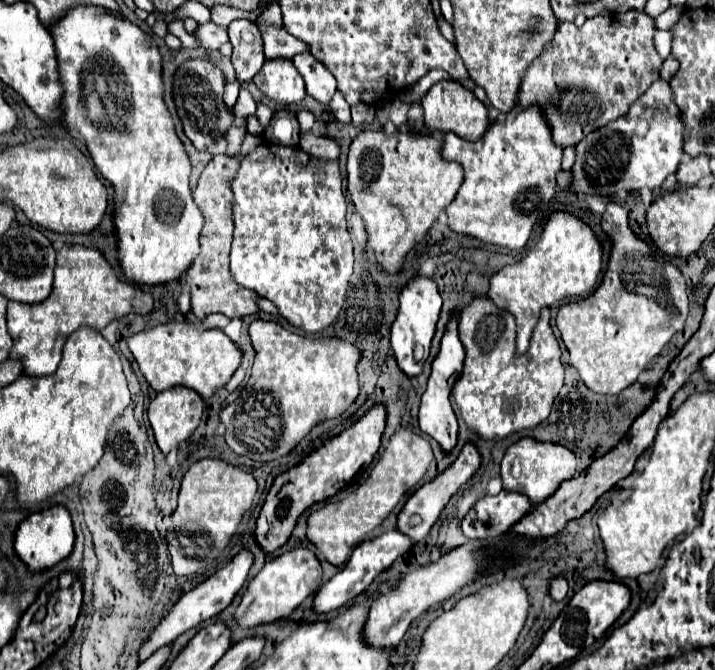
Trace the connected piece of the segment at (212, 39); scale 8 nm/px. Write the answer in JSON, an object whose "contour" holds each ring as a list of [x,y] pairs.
{"contour":[[[215,22],[201,24],[201,26],[197,28],[195,36],[199,38],[199,46],[201,46],[201,48],[207,48],[207,50],[219,50],[225,42],[229,42],[227,28],[217,26]]]}

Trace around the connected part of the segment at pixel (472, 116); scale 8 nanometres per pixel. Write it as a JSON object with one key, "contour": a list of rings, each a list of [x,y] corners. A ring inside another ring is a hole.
{"contour":[[[437,82],[429,88],[427,96],[421,100],[423,118],[429,132],[455,132],[463,140],[479,140],[489,128],[487,108],[475,98],[475,94],[463,88],[459,82]]]}

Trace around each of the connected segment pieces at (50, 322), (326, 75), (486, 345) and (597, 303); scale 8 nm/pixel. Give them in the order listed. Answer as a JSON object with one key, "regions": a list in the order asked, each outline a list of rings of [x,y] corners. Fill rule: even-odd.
{"regions":[[[[69,246],[57,252],[55,282],[53,292],[47,300],[39,304],[7,304],[7,330],[13,338],[13,348],[9,352],[11,360],[21,362],[23,374],[37,378],[53,374],[59,366],[61,348],[69,334],[87,326],[93,330],[103,330],[109,322],[123,318],[127,314],[149,314],[153,310],[153,298],[139,288],[121,282],[115,270],[107,264],[101,252],[85,246]]],[[[309,52],[297,54],[293,58],[293,64],[295,64],[295,68],[299,70],[299,74],[305,80],[307,94],[313,96],[315,100],[323,102],[323,104],[329,104],[335,90],[337,90],[333,74],[321,62],[317,62]]],[[[475,298],[471,306],[461,312],[459,320],[459,340],[465,346],[465,360],[463,372],[459,374],[453,386],[453,400],[459,406],[459,412],[473,434],[481,440],[503,440],[513,432],[535,428],[543,420],[547,420],[553,400],[557,398],[563,386],[563,364],[561,364],[561,350],[549,326],[549,310],[545,308],[539,316],[539,328],[533,330],[531,344],[527,354],[515,356],[515,320],[509,312],[495,308],[487,298]]],[[[609,202],[601,228],[613,242],[603,282],[593,296],[561,306],[555,322],[571,354],[571,364],[577,368],[585,386],[597,394],[619,394],[683,330],[689,298],[683,274],[671,262],[653,254],[651,246],[633,234],[625,208]],[[629,274],[639,274],[643,282],[633,282]]]]}

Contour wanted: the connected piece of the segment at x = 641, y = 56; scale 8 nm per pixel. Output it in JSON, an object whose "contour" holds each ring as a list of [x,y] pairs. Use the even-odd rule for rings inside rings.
{"contour":[[[631,10],[619,12],[615,16],[595,16],[589,18],[581,28],[571,22],[563,22],[557,26],[555,38],[551,44],[541,52],[539,58],[525,70],[523,82],[517,94],[517,106],[539,106],[551,130],[551,138],[557,146],[567,148],[579,144],[589,132],[603,128],[611,120],[625,116],[629,106],[659,78],[659,68],[663,60],[653,48],[653,34],[655,34],[653,18],[645,12]]]}

